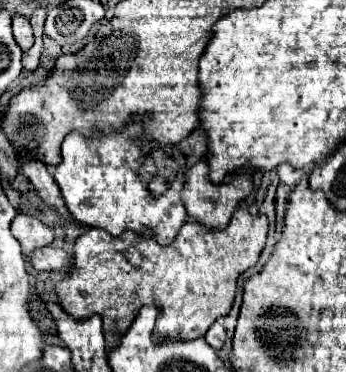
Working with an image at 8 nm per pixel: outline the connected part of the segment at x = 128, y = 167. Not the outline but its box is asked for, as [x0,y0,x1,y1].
[54,123,188,247]

